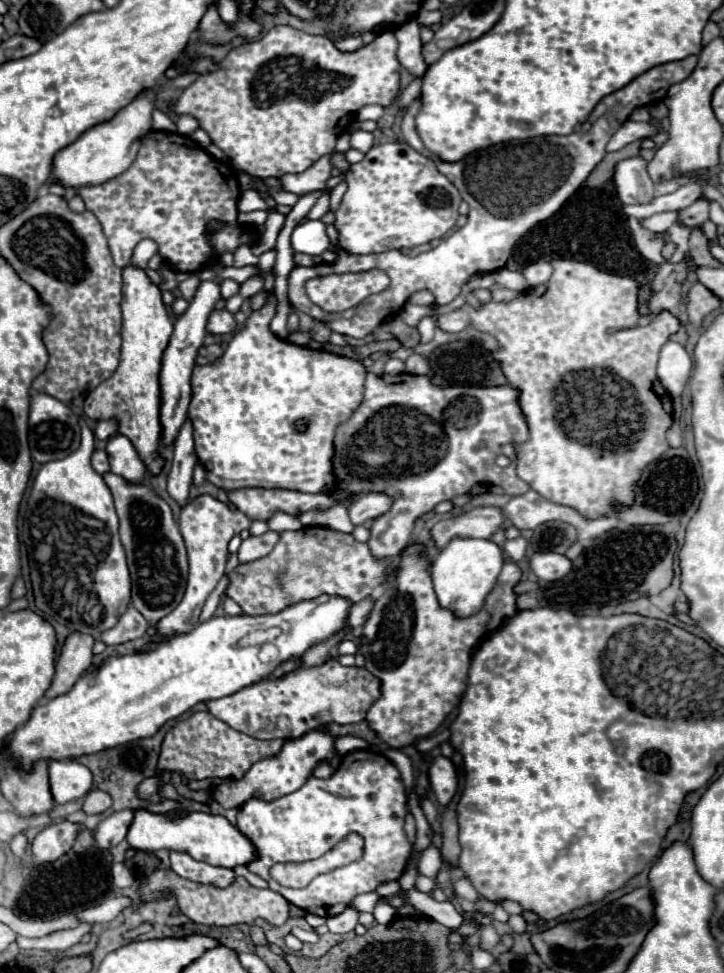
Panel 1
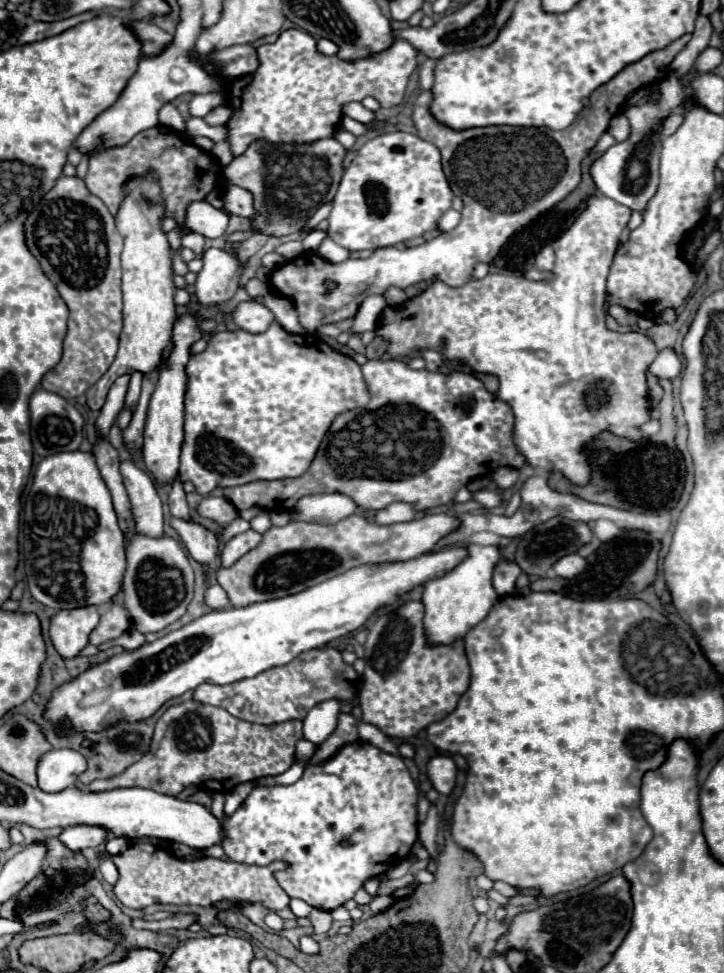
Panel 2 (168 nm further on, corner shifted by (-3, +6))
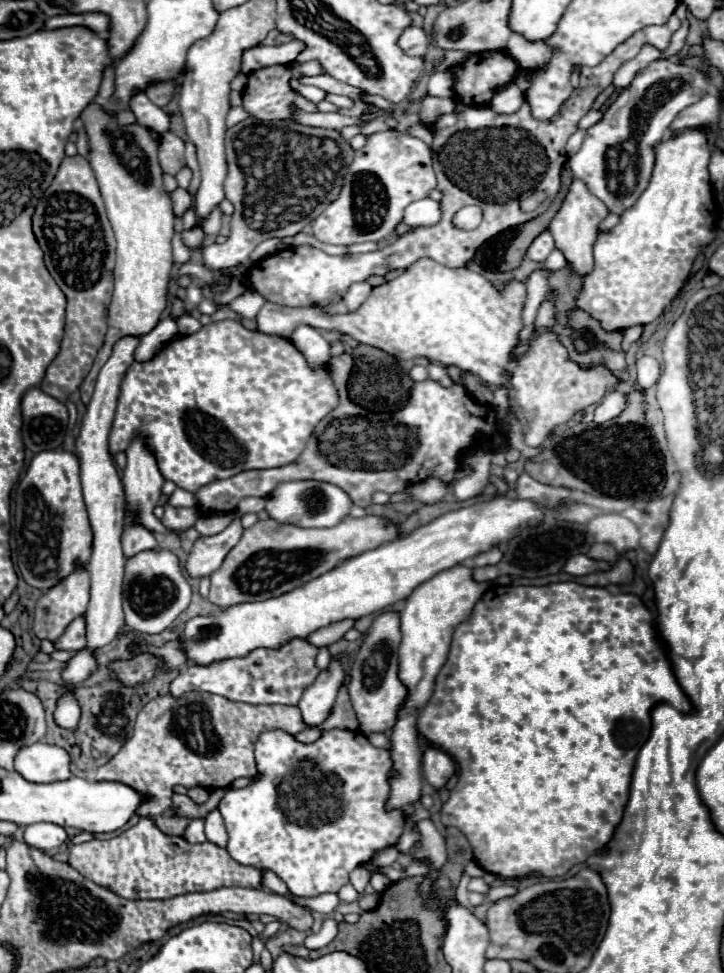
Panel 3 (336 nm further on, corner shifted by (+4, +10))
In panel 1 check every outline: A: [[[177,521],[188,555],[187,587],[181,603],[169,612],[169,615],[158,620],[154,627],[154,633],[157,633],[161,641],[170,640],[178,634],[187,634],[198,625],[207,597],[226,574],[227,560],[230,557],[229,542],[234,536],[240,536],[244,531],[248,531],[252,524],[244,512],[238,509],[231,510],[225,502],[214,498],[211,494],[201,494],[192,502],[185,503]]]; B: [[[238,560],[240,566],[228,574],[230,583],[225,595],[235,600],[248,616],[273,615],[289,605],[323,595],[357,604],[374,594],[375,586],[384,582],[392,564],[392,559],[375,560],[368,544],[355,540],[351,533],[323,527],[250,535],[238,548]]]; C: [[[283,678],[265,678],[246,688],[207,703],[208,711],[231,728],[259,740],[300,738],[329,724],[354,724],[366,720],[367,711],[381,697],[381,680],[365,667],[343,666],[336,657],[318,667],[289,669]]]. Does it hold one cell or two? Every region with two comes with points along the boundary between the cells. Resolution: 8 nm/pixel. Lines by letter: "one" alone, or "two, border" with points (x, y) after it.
A: one
B: two, border (280, 533), (271, 551), (257, 559), (241, 563)
C: one

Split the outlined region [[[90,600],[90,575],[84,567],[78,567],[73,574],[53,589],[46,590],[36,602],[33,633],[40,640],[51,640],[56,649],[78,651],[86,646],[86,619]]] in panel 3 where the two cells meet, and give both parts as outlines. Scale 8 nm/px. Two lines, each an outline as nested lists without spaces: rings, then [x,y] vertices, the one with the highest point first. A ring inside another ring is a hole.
[[[78,567],[73,574],[53,589],[46,590],[36,602],[34,611],[33,633],[40,640],[56,642],[63,636],[65,629],[75,618],[85,615],[90,600],[90,575],[84,567]]]
[[[85,615],[75,618],[63,636],[54,642],[58,650],[78,651],[86,646],[86,619]]]

